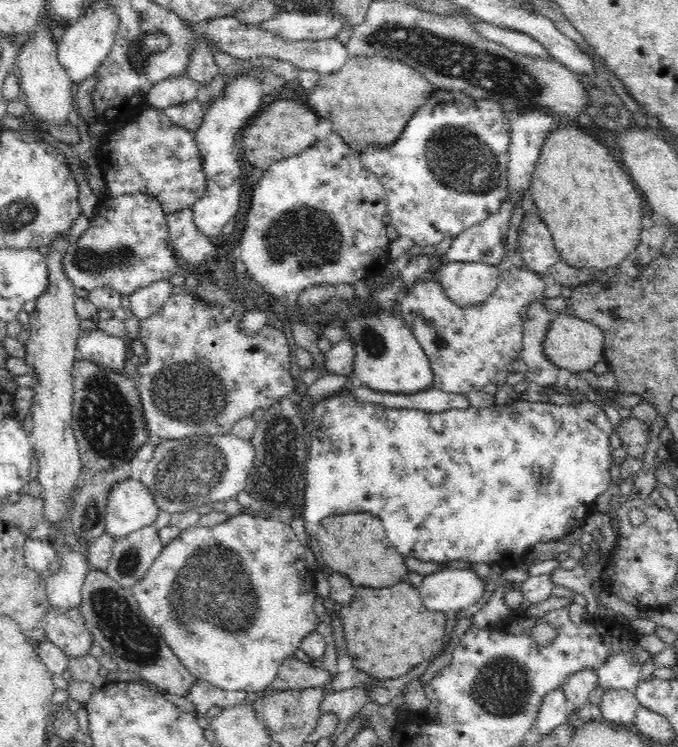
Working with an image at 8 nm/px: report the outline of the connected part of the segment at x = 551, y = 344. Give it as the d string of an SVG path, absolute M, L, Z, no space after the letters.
M560 314L550 323L543 347L546 358L558 368L566 368L573 373L592 370L600 360L604 359L605 338L601 328L595 324L576 318L570 314Z

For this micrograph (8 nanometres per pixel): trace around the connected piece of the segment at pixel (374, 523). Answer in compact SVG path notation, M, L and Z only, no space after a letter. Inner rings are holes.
M371 513L330 516L319 523L316 537L321 554L317 560L348 577L355 588L388 588L390 584L398 584L402 576L408 574L405 557L400 556L388 542L383 523ZM384 562L386 568L382 568Z

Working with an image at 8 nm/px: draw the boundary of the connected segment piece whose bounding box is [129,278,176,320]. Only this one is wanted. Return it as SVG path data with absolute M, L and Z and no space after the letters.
M168 278L158 280L150 286L135 290L129 296L129 308L136 318L144 320L156 314L175 290L176 288L168 281Z

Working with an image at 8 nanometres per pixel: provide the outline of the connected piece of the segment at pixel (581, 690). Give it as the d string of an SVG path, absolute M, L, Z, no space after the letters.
M584 668L580 672L574 672L563 684L563 691L566 697L567 709L569 714L580 712L580 717L587 716L587 709L590 706L588 694L596 688L598 675L596 670Z

